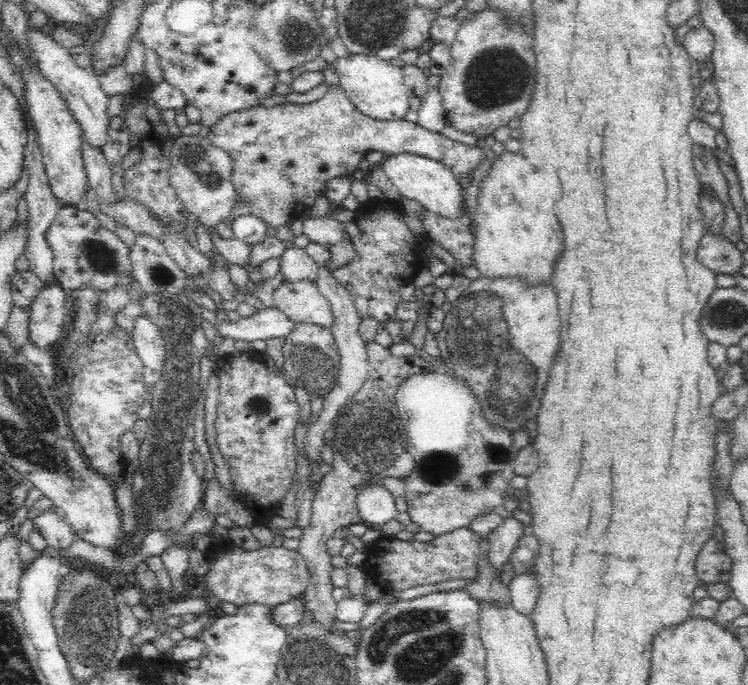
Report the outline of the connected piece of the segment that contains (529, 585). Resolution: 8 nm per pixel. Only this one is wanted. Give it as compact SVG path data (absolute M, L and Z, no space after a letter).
M534 571L515 576L509 584L509 591L512 607L531 618L540 592L540 585Z

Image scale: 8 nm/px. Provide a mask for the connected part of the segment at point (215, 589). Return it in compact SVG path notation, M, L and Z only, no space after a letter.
M261 547L259 550L236 549L230 555L216 559L204 575L207 588L224 602L238 606L250 603L266 604L274 608L290 599L301 597L308 588L310 573L306 559L286 547Z

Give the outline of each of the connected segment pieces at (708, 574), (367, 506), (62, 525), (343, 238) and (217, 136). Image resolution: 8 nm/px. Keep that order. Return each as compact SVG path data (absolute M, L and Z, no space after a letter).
M710 538L698 553L695 571L697 572L698 580L703 584L727 584L731 574L731 559L728 559L726 555L718 549L718 545L716 545L714 539Z
M376 485L362 491L355 502L363 520L368 524L386 524L397 516L395 497L384 485Z
M50 506L39 513L33 520L33 528L38 530L52 548L68 548L73 544L71 524L66 521L65 514L60 507Z
M329 215L324 218L304 219L303 230L310 242L324 247L329 248L340 242L351 242L344 222L337 221Z
M330 85L322 98L306 104L282 103L277 106L265 104L244 108L244 110L224 115L214 126L209 128L207 141L220 150L224 150L232 161L231 180L234 191L240 202L234 204L230 214L222 218L215 227L221 238L234 240L232 222L239 216L252 215L260 218L266 226L265 238L251 248L249 263L259 269L270 260L279 259L287 250L284 241L276 238L280 226L290 226L299 215L304 215L318 198L325 196L328 180L340 177L359 175L360 162L368 152L382 152L386 156L398 153L418 153L418 156L430 157L432 160L442 161L457 177L472 179L474 171L480 166L483 159L490 157L487 150L475 145L465 145L432 133L418 123L409 123L405 119L381 121L362 114L349 100L343 88L339 85Z

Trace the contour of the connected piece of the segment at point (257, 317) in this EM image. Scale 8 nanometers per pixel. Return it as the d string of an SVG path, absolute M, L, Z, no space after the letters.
M264 308L254 315L242 317L238 321L219 322L216 326L218 341L224 338L234 340L270 340L270 338L282 338L290 334L294 328L292 322L278 308Z

